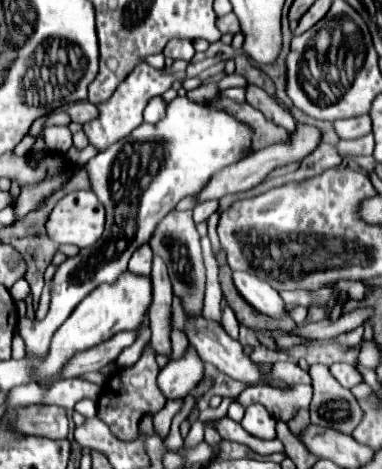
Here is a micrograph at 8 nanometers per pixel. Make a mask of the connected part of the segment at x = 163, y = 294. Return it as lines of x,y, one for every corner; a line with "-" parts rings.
154,258
152,266
152,306
150,306
150,328
156,354
172,354
172,284
166,272
166,264

